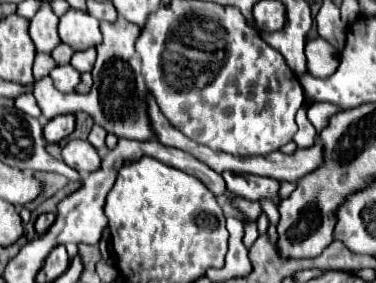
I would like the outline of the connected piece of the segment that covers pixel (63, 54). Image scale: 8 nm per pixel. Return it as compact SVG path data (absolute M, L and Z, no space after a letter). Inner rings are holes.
M59 44L59 46L51 52L51 56L53 56L53 60L55 60L57 64L69 64L73 52L75 52L75 50L73 50L69 44Z

